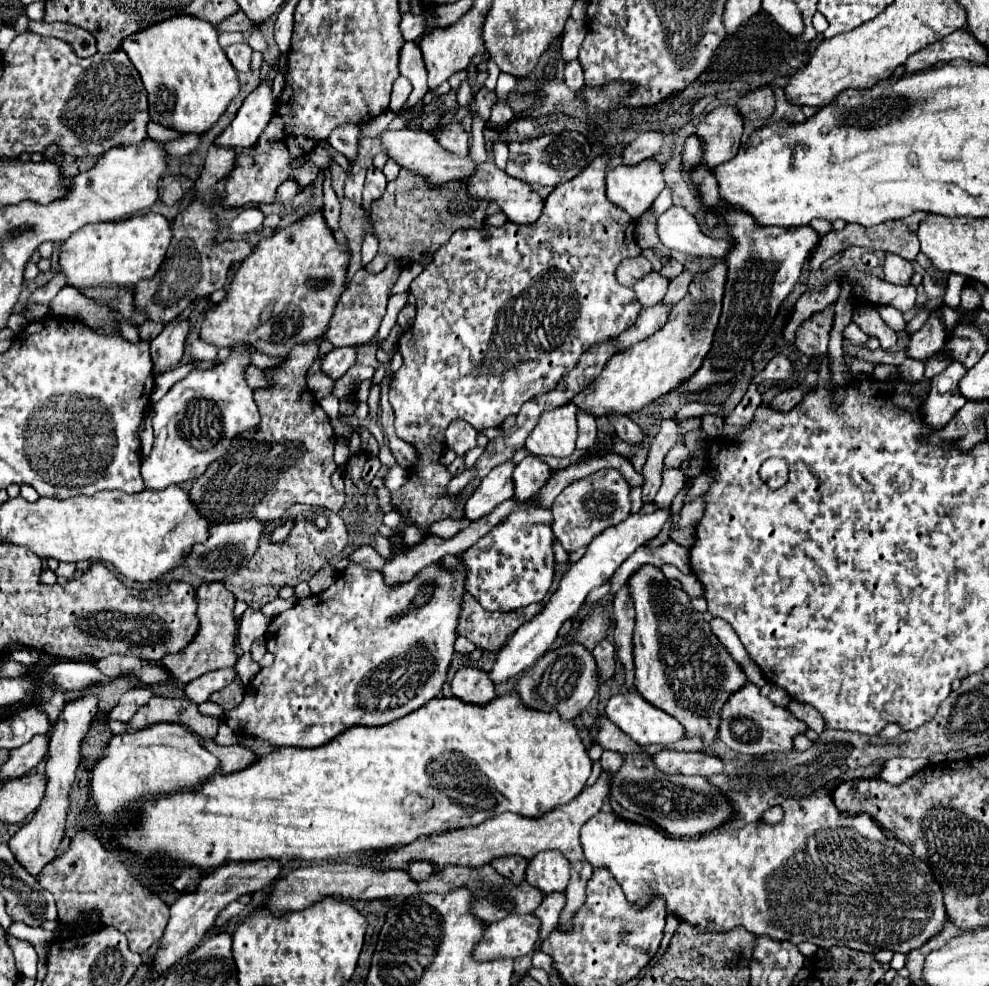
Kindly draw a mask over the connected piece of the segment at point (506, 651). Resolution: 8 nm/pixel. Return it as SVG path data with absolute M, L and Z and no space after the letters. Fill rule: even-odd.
M649 503L649 505L643 505L639 513L633 513L629 515L623 523L615 525L615 527L609 527L607 531L603 531L601 535L597 535L591 545L587 547L587 553L581 561L577 563L571 563L569 571L563 575L561 583L559 583L559 589L557 593L547 601L545 609L535 615L531 621L527 621L525 625L521 625L515 635L503 645L503 649L499 651L497 659L495 659L495 665L493 669L489 671L489 679L493 685L499 685L499 683L505 683L509 681L511 677L515 677L517 673L533 667L537 663L537 659L543 657L543 653L547 653L551 649L551 645L555 643L557 639L557 633L561 629L561 625L567 621L567 619L573 619L575 613L579 611L581 603L585 601L585 597L589 595L589 591L593 587L599 587L603 585L605 581L609 581L613 577L613 573L617 571L617 567L641 545L645 545L647 541L655 539L663 525L669 521L671 517L671 507L669 509L661 509L657 507L655 503Z

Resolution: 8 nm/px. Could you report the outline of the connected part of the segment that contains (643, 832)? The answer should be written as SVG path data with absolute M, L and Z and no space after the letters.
M819 789L815 795L805 797L801 801L795 799L787 799L781 807L785 811L785 817L781 823L777 825L767 825L763 821L755 821L755 823L747 823L741 829L729 829L729 831L713 831L713 833L705 833L701 837L683 837L683 839L675 839L669 835L663 835L659 829L649 827L649 825L639 825L639 823L631 823L627 819L617 817L615 813L599 813L593 815L593 819L589 819L583 825L581 831L581 845L583 845L583 855L585 861L593 867L593 869L601 869L607 867L615 881L621 885L627 901L631 905L635 905L637 909L645 909L651 899L661 897L665 899L665 907L667 907L667 915L677 917L683 923L689 923L693 927L699 927L701 931L715 931L715 933L727 933L735 927L743 927L745 931L753 933L753 935L765 935L771 937L773 941L791 941L793 945L799 945L803 941L809 941L817 947L823 949L831 949L837 945L855 949L855 951L863 951L863 953L877 953L877 951L897 951L897 953L909 953L913 949L923 947L929 939L937 937L943 929L945 923L949 921L945 905L943 905L943 891L939 887L939 883L933 877L933 871L929 869L929 865L925 861L921 861L919 857L913 855L911 847L907 847L905 843L901 843L899 839L885 835L881 831L881 827L867 815L867 813L859 813L859 815L847 815L841 813L835 807L835 801L831 797L833 789Z

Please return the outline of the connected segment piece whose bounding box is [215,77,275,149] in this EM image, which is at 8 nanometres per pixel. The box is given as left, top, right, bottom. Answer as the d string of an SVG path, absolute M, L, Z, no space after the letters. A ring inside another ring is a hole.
M265 77L255 87L255 91L243 101L231 125L215 139L217 147L227 147L227 149L253 147L261 131L269 123L273 107L275 107L275 101L273 101L271 79Z

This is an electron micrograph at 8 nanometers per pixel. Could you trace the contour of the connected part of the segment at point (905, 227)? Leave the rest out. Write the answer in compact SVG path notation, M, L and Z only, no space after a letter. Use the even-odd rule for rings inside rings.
M915 213L915 215L909 215L907 219L901 219L901 221L895 221L895 223L881 223L879 227L871 227L869 231L867 231L865 227L855 225L855 223L847 223L841 231L835 231L835 229L833 229L831 233L827 233L827 235L821 239L821 243L819 243L817 251L813 253L809 265L811 265L811 269L817 269L817 267L821 267L821 263L823 263L825 259L829 259L831 255L843 251L843 247L849 247L849 245L859 245L859 247L865 247L865 249L871 249L871 251L895 253L895 255L905 257L907 261L915 261L917 251L919 251L917 227L919 227L919 223L921 223L925 217L927 217L927 213Z

